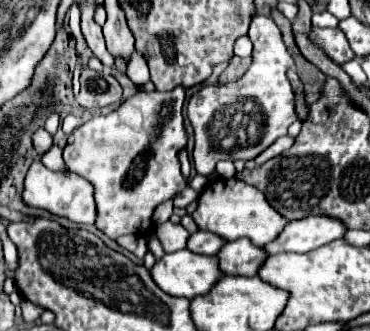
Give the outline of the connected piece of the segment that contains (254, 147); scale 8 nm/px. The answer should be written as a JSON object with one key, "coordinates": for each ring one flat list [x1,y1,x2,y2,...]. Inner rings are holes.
{"coordinates":[[255,16,249,28,249,38,253,44,252,62,243,78,225,86,203,86,189,100,189,122,195,132,193,160,197,174,209,176,219,160,253,160,279,136,285,136,287,128,297,120,293,90,285,76,287,68,293,68,293,58,281,40,279,28,271,18],[243,100,253,100,253,116,243,114],[233,104,239,104,239,108],[241,118,245,124,239,124],[249,118,255,118,255,124,247,124]]}

